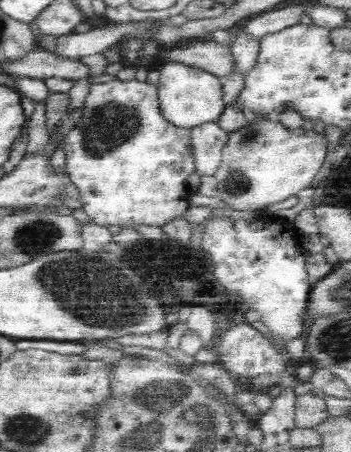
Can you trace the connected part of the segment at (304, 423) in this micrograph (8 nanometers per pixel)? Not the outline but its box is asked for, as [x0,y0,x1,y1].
[295,393,330,429]

